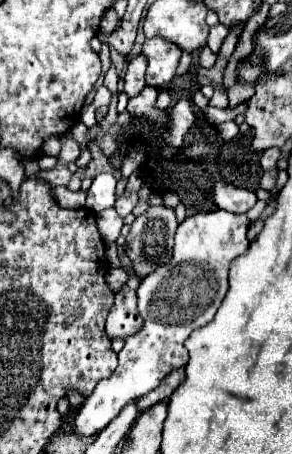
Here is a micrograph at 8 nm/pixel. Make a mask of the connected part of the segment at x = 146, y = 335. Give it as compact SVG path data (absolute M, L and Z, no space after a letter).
M216 210L212 214L190 216L178 226L172 262L140 282L138 306L144 318L140 334L126 338L126 344L118 354L118 368L114 374L108 380L102 380L94 394L90 394L74 412L74 420L70 422L72 434L92 438L104 430L128 402L152 392L168 370L186 366L188 350L184 348L184 342L192 330L196 330L198 322L208 322L214 316L218 302L228 288L230 262L244 254L250 246L246 236L248 224L246 214L238 216Z

